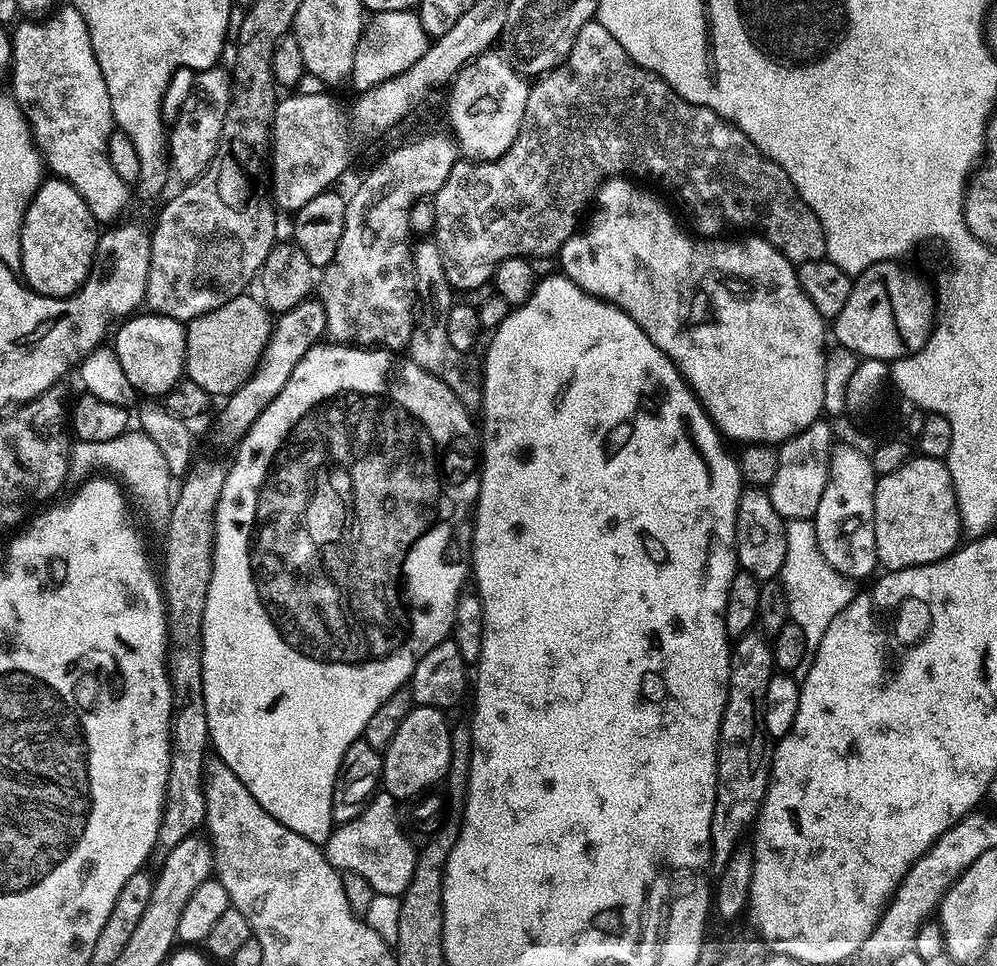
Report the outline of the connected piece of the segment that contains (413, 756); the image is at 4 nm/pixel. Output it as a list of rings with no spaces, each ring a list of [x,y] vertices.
[[[421,704],[419,706],[413,706],[410,710],[410,714],[406,714],[406,718],[402,718],[402,722],[398,726],[398,730],[394,730],[394,738],[390,738],[390,746],[384,749],[382,753],[384,757],[384,779],[382,781],[383,791],[389,792],[398,802],[404,802],[404,800],[408,800],[411,796],[419,797],[421,794],[419,792],[424,792],[427,790],[431,784],[438,785],[445,779],[445,776],[448,773],[448,767],[450,766],[450,758],[451,758],[451,727],[450,720],[447,715],[439,708],[431,708],[430,706],[426,706],[425,704]]]

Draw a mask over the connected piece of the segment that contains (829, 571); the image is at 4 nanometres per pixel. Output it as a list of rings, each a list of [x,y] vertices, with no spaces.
[[[790,520],[787,521],[787,525],[786,562],[778,579],[784,583],[791,623],[802,626],[802,634],[806,634],[809,649],[814,650],[818,642],[822,642],[826,626],[830,626],[834,617],[852,601],[854,589],[849,581],[828,565],[826,558],[822,558],[812,520]]]

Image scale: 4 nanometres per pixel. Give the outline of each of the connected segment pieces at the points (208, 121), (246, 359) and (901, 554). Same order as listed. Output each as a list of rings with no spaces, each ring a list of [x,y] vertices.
[[[223,67],[206,68],[195,73],[193,88],[176,120],[171,121],[166,136],[168,146],[168,181],[164,187],[169,197],[177,196],[188,184],[192,184],[206,170],[218,150],[222,138],[222,122],[226,122],[228,103],[232,101],[230,76]]]
[[[241,294],[226,302],[217,309],[212,309],[200,317],[194,317],[186,324],[186,352],[184,358],[184,370],[187,379],[198,382],[202,390],[208,392],[209,397],[227,398],[241,388],[252,377],[252,371],[258,366],[258,362],[266,348],[266,342],[272,333],[273,317],[267,308],[255,295]]]
[[[916,454],[898,470],[877,479],[874,534],[879,567],[889,572],[926,566],[956,551],[962,540],[962,525],[954,482],[944,460]]]

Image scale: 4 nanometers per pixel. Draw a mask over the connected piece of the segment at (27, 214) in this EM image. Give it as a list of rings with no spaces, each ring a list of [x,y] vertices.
[[[59,178],[45,179],[24,211],[20,231],[23,283],[43,296],[74,295],[84,285],[102,238],[102,232],[96,228],[98,221],[74,186]]]

